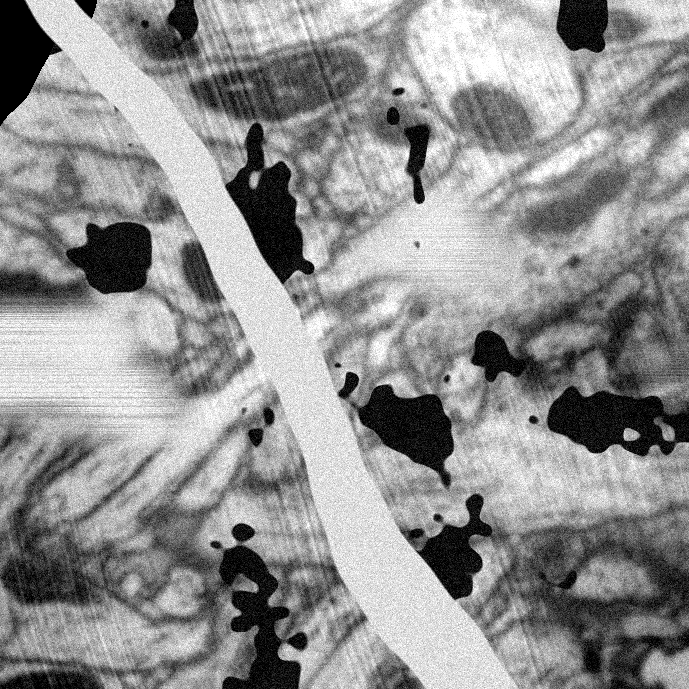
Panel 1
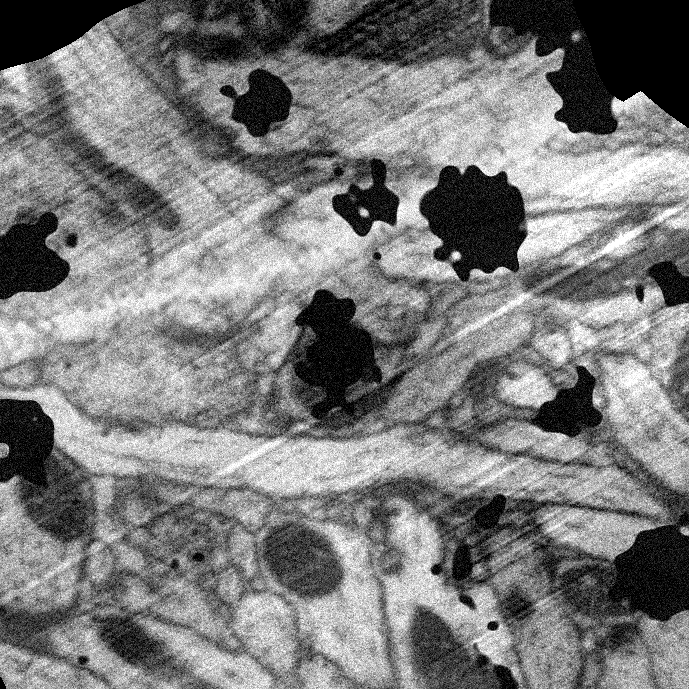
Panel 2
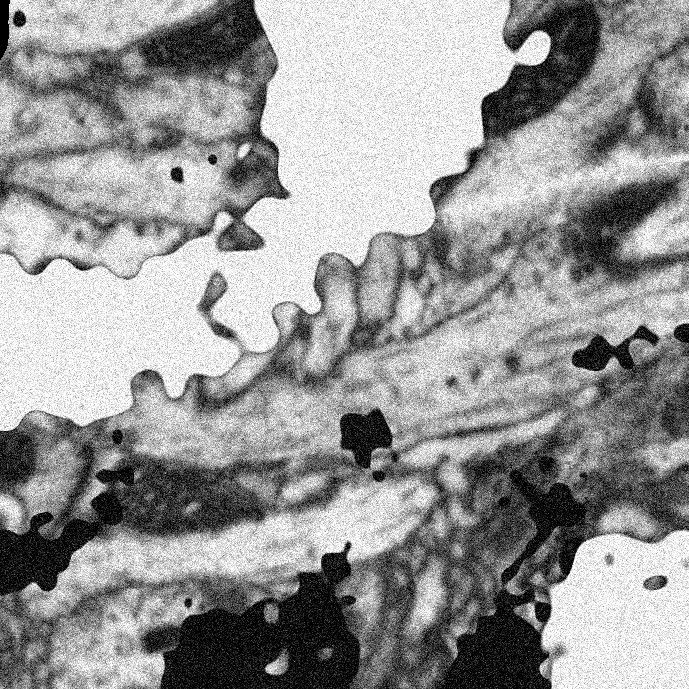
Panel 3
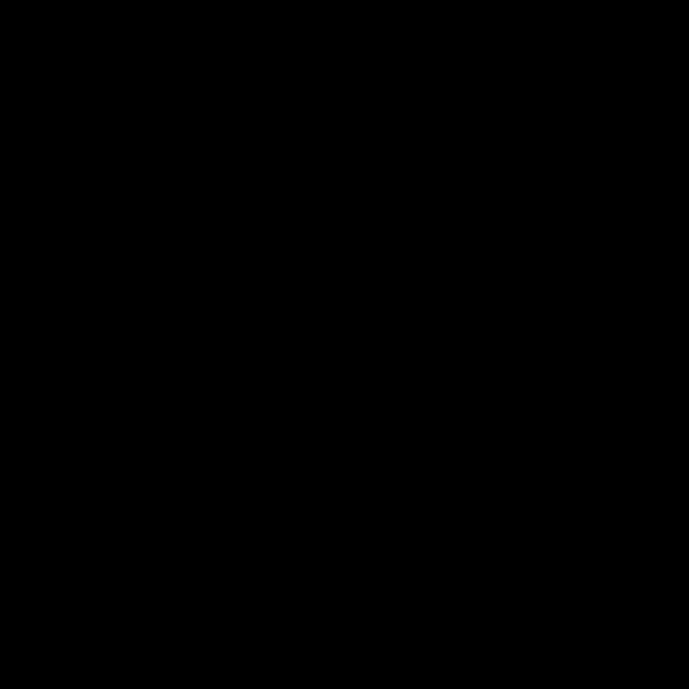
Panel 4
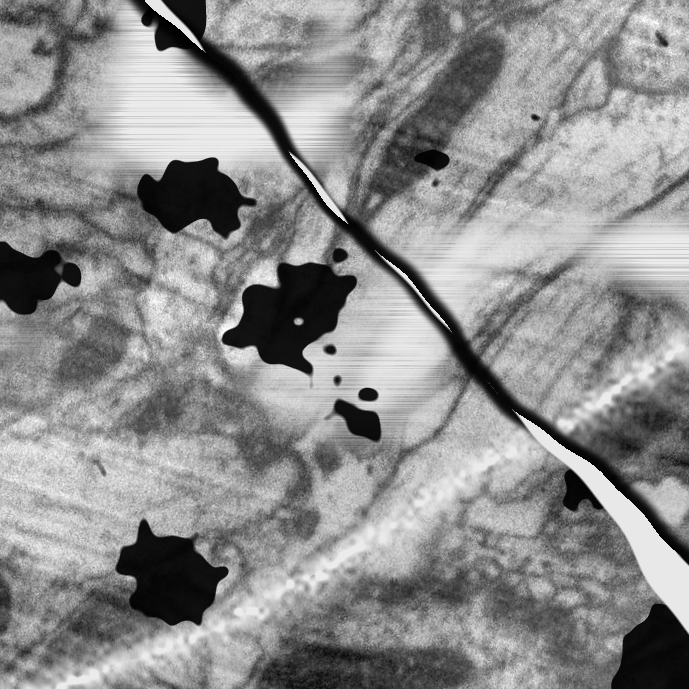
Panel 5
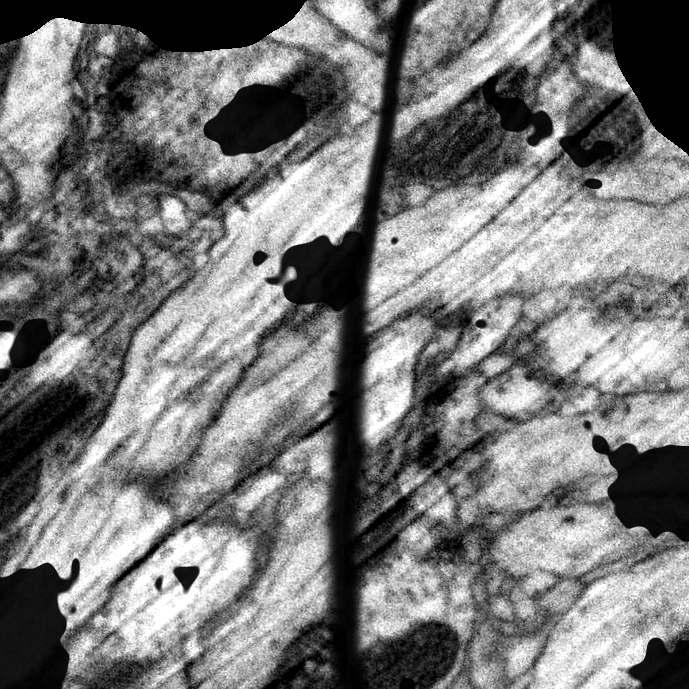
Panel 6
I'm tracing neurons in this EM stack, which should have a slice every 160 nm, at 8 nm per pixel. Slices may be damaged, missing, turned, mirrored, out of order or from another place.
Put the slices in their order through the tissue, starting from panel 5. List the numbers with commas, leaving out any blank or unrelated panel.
5, 6, 3, 1, 2

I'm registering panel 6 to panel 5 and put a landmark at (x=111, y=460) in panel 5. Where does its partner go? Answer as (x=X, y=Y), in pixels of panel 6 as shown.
(x=506, y=285)

